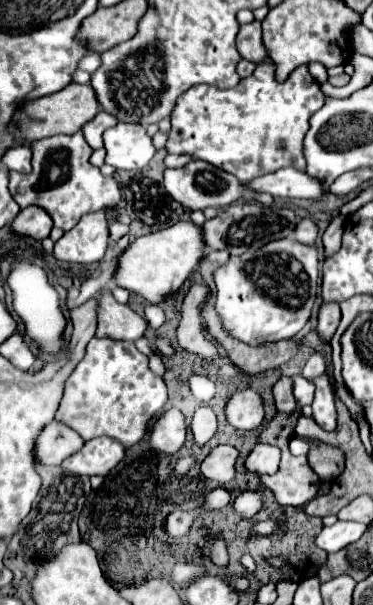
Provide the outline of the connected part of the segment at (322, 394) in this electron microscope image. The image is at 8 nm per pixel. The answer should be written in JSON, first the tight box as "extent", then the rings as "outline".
{"extent":[312,374,336,430],"outline":[[[322,374],[314,380],[316,384],[316,398],[312,402],[314,410],[314,420],[324,428],[324,430],[334,430],[336,428],[336,406],[334,406],[334,392],[328,382],[328,378]]]}

